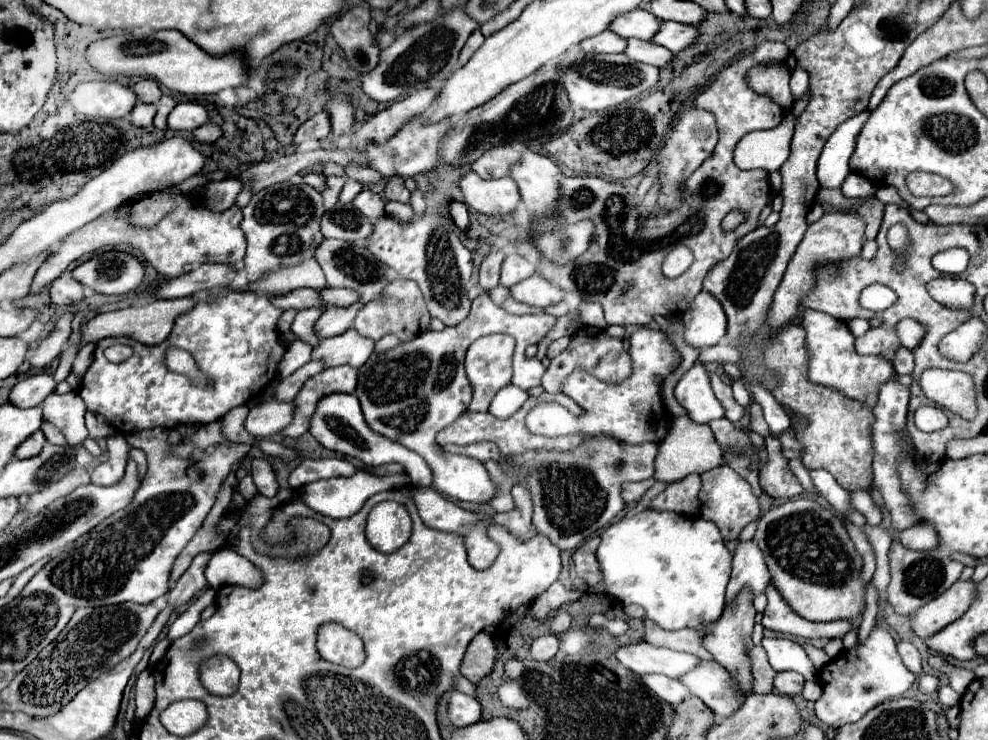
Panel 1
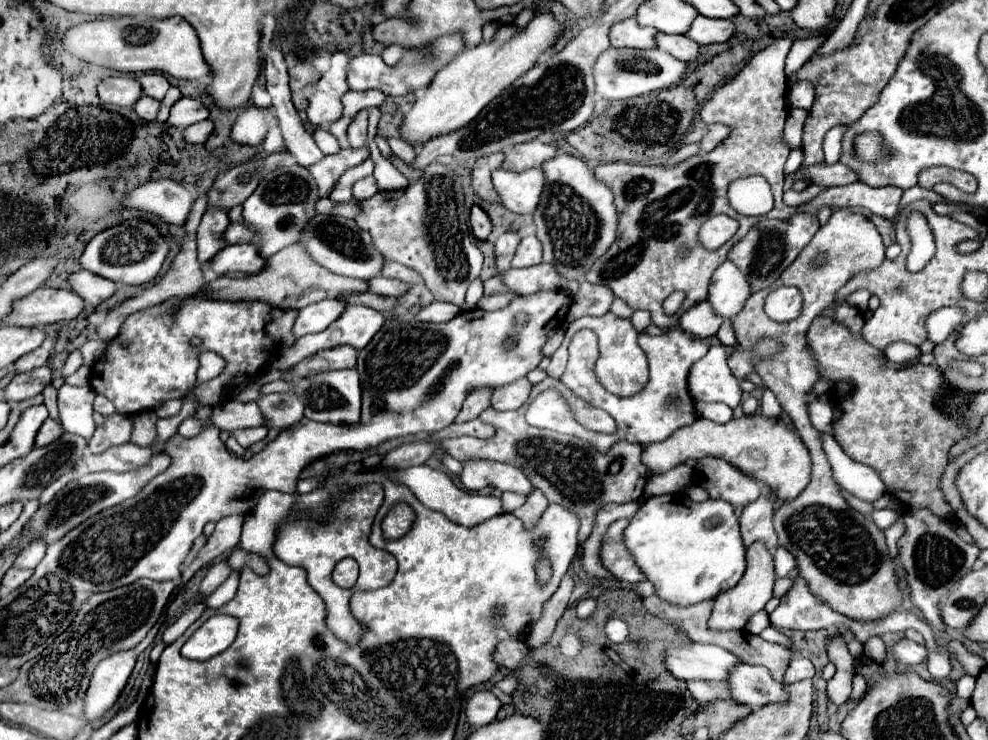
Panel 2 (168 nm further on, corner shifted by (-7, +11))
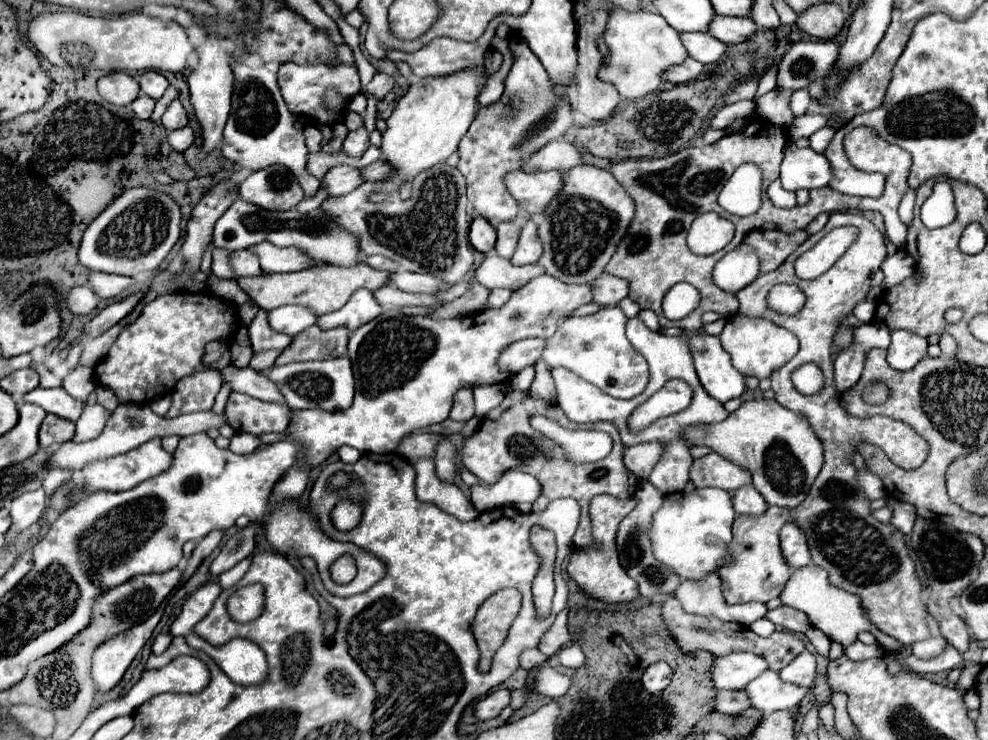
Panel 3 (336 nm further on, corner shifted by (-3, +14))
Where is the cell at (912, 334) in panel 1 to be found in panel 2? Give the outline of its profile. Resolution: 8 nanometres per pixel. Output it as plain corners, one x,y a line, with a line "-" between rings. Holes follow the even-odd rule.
941,308
933,312
933,316
929,316
927,320
929,340
933,344
945,342
953,332
957,332
963,326
963,316
965,316
963,308

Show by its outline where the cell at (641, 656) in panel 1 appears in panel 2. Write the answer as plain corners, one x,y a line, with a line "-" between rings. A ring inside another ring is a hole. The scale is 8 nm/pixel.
693,644
689,648
669,648
665,662
669,672
681,680
725,682
729,670
741,664
741,658
719,646

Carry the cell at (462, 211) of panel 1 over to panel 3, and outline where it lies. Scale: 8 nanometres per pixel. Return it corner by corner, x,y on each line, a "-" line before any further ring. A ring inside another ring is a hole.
475,217
473,223
471,223
469,239
471,239
471,245
477,251
487,253
487,251
491,251
495,247
495,229
483,217

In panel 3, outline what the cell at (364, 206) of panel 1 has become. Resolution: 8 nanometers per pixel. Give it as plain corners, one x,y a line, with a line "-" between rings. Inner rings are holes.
337,165
321,179
321,183
329,189
329,195
339,197
343,193
351,193
363,181
361,181
361,171
359,169
349,167
349,165

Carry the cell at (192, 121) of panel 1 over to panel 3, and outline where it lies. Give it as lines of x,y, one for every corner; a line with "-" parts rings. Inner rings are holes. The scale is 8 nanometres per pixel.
175,99
175,101
169,105
169,109
165,111
161,123
163,123
163,127
169,129
169,131
173,131
173,129
181,129
181,127
185,127
185,125
189,123
187,113
185,113
185,109
183,109
183,105
181,105
179,99

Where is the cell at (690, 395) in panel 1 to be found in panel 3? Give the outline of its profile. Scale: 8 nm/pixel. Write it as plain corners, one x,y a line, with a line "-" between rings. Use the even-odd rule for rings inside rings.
691,333
689,339
697,377
703,389
721,403
741,397
741,393
745,391
743,375
733,369
731,357
721,347
719,337

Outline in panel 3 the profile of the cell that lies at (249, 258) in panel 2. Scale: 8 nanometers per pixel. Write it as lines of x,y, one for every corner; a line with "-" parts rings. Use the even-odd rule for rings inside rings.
257,243
249,249
259,257
261,269
265,273
301,271
309,265
315,265
315,261
311,261
299,249
293,249
293,247
275,247
271,243

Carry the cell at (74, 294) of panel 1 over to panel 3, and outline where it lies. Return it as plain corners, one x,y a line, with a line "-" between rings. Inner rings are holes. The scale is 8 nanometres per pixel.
89,273
87,285
103,299
117,297
121,291
125,291
129,285
133,285
133,279
121,277
121,275
109,275
109,273

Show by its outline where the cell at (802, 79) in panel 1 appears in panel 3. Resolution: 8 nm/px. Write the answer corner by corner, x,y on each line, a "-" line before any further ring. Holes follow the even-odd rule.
807,89
795,91
791,95
791,111
793,111
793,115
803,115
809,109
809,103
811,103
811,97
809,97

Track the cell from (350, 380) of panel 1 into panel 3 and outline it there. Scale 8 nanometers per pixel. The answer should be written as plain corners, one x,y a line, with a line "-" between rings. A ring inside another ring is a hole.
317,325
307,327
305,331
293,337
293,343
277,357
275,365
329,359
329,357
345,357
347,339
349,339
349,331
345,327
337,327
331,331
321,331
317,329

